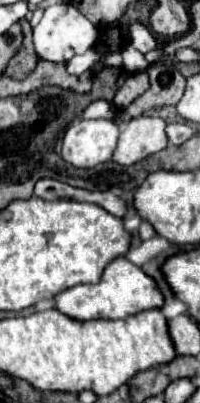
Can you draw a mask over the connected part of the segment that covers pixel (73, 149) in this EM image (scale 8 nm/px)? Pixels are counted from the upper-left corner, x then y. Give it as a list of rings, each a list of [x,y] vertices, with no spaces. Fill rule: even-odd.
[[[76,120],[62,138],[62,158],[76,168],[94,168],[112,158],[118,126],[112,120]]]

